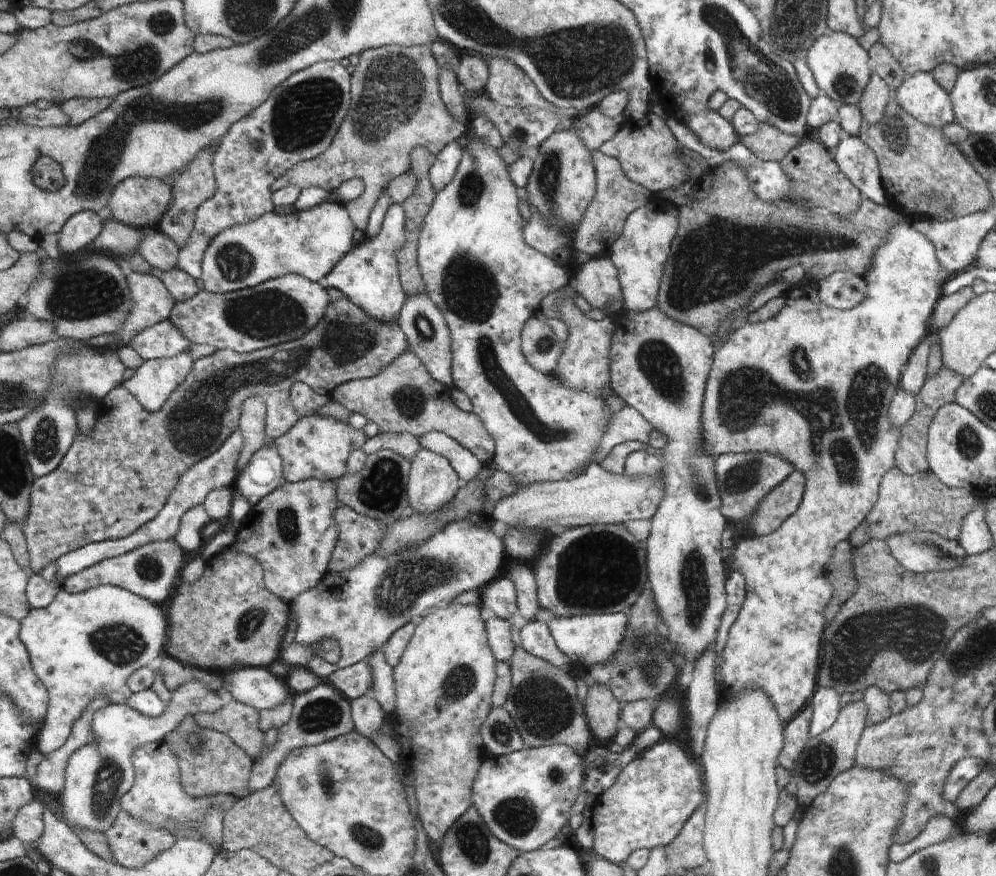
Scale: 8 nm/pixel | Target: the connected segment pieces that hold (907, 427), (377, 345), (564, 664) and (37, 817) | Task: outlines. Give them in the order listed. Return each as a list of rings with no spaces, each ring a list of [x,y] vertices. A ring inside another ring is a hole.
[[[942,367],[935,375],[928,377],[922,388],[915,396],[915,409],[913,415],[905,422],[901,428],[901,437],[899,446],[895,450],[895,466],[904,474],[913,475],[923,473],[929,470],[927,459],[927,436],[929,426],[936,411],[945,404],[954,402],[955,392],[964,380],[959,374]]]
[[[339,299],[332,301],[325,312],[325,317],[319,323],[309,330],[305,335],[299,339],[294,339],[281,345],[274,345],[262,350],[257,350],[251,353],[237,353],[230,349],[220,349],[214,354],[196,359],[193,362],[192,370],[188,373],[184,382],[180,383],[176,390],[169,396],[169,399],[162,405],[160,410],[156,412],[148,412],[139,402],[130,394],[129,390],[123,387],[123,384],[114,387],[107,395],[100,394],[96,400],[97,404],[97,421],[94,430],[88,434],[78,431],[74,437],[72,446],[64,455],[62,462],[50,474],[35,477],[31,486],[29,494],[29,507],[23,522],[22,530],[26,539],[26,544],[29,552],[30,568],[37,574],[49,563],[55,561],[66,553],[82,548],[90,543],[97,543],[100,541],[109,541],[114,539],[123,539],[129,537],[138,530],[138,527],[144,526],[147,522],[154,520],[164,505],[167,503],[168,497],[178,484],[179,478],[198,461],[209,457],[218,450],[224,441],[238,428],[239,418],[241,415],[242,403],[248,397],[259,396],[267,404],[267,417],[265,420],[265,433],[271,440],[276,440],[279,436],[286,434],[296,421],[299,419],[289,397],[289,390],[297,381],[307,384],[314,392],[320,395],[329,395],[337,386],[341,384],[355,381],[358,379],[369,379],[376,376],[381,370],[384,370],[390,363],[393,363],[401,354],[409,350],[409,342],[402,329],[396,324],[396,321],[390,323],[382,323],[375,321],[365,310],[356,306],[350,299]]]
[[[530,621],[520,630],[520,647],[566,672],[572,670],[571,658],[558,648],[544,622]]]
[[[40,795],[26,803],[17,813],[12,830],[13,836],[23,844],[33,844],[43,835],[45,824],[43,821],[44,807],[41,804]]]

